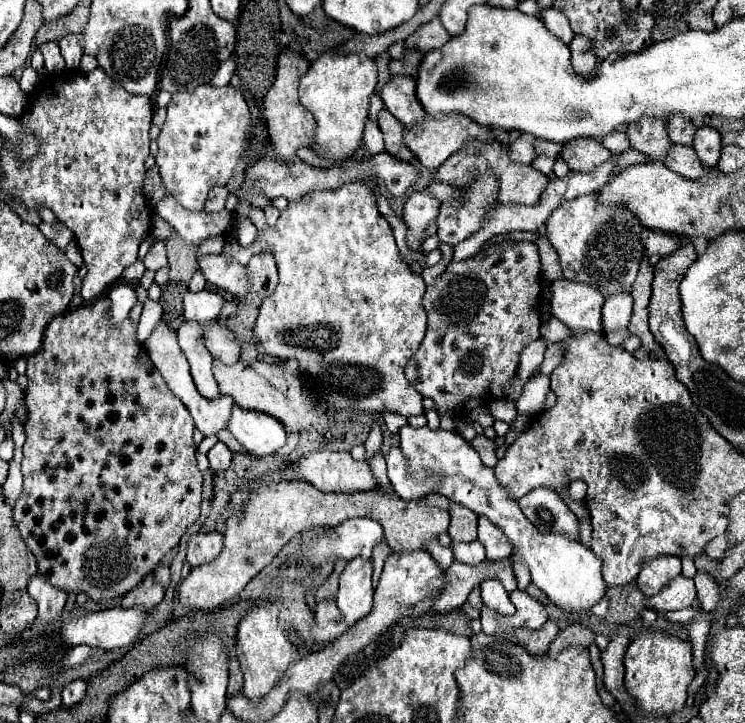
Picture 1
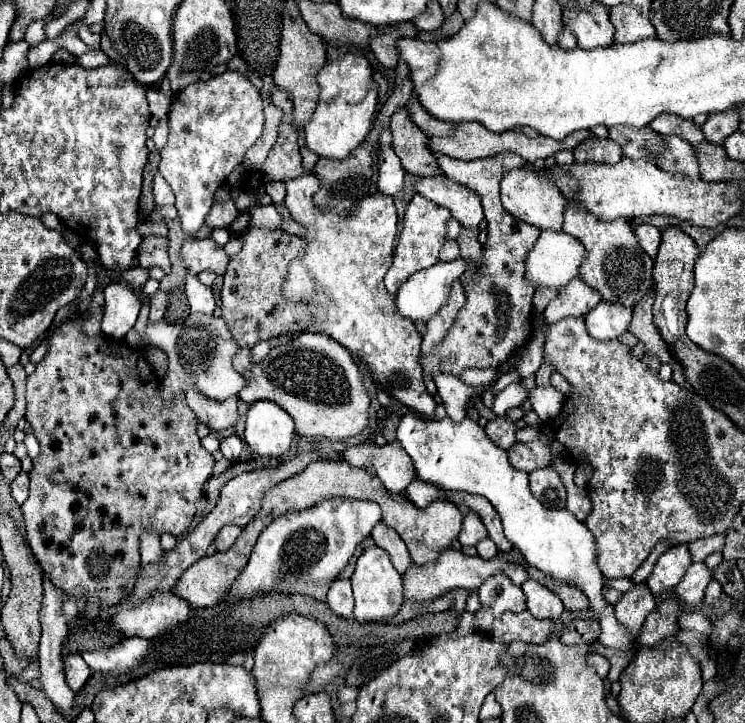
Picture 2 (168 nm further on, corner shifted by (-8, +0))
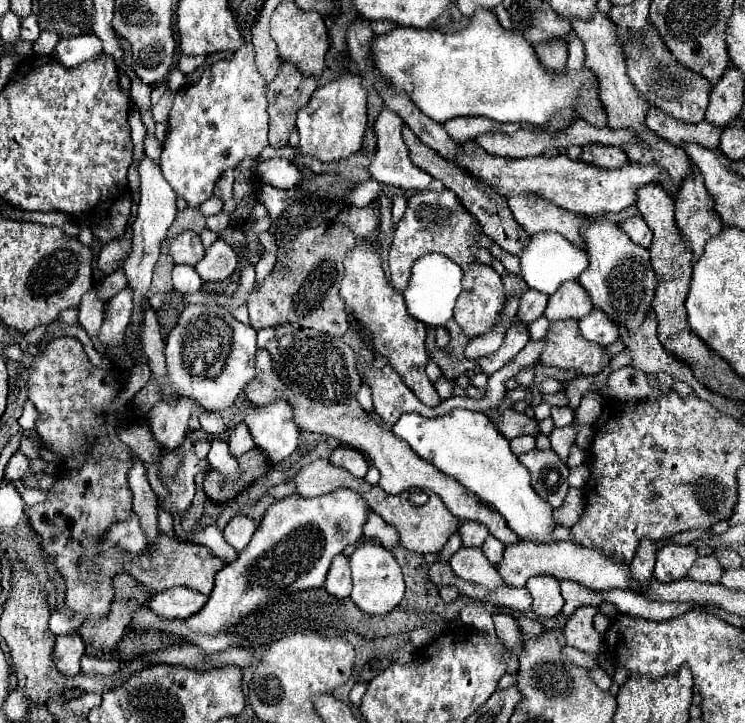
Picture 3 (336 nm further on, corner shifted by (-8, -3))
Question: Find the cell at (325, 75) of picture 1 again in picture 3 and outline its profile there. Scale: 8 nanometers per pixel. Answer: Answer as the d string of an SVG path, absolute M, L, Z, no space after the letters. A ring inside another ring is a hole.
M346 71L338 79L318 87L310 103L298 111L296 129L300 133L300 153L312 155L324 163L358 153L366 133L366 95L368 91L362 85L362 77L354 71Z

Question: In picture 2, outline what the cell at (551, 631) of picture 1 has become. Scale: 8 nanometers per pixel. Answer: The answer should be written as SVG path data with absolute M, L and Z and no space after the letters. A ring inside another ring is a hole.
M524 610L524 612L506 612L500 618L496 618L490 636L498 642L522 640L542 644L550 638L552 630L554 630L552 620L538 620L528 610Z

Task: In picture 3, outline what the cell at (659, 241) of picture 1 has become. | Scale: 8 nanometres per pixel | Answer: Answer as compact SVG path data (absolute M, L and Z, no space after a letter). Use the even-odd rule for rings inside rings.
M632 217L632 219L628 219L628 221L624 221L622 225L622 231L634 241L634 243L638 243L638 245L642 245L642 247L650 247L650 243L652 243L652 231L648 229L648 225L646 225L646 221L642 219L642 217Z

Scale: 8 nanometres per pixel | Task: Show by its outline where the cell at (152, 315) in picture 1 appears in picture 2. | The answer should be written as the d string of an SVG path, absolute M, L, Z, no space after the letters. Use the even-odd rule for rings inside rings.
M190 314L182 324L169 322L150 322L146 330L146 342L162 348L168 354L168 370L162 376L162 398L170 402L184 394L188 388L196 388L202 396L210 400L226 400L236 396L246 380L234 370L232 358L240 352L238 342L232 338L226 320L220 314Z

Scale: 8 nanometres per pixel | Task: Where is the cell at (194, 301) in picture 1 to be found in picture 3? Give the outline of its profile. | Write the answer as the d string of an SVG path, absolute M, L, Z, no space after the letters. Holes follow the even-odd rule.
M176 265L174 267L174 271L172 271L172 283L174 283L174 289L180 291L180 293L184 293L184 295L202 291L202 279L198 277L196 269L188 267L188 265Z

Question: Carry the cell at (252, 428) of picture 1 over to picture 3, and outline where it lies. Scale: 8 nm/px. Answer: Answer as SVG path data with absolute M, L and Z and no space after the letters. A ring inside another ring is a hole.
M284 399L248 411L244 423L250 429L256 447L274 463L284 461L298 447L300 431L292 423L292 407Z

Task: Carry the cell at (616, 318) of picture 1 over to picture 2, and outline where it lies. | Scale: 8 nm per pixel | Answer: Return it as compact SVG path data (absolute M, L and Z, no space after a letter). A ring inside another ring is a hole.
M600 302L596 308L592 308L584 322L586 322L586 330L592 338L598 340L614 340L620 334L626 332L628 324L632 318L632 310L626 306L618 306L618 304L608 304L608 302Z

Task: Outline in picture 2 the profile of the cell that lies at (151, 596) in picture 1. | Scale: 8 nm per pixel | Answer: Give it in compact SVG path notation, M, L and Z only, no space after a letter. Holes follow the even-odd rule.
M144 530L140 538L140 554L142 554L142 562L158 562L158 558L162 558L160 536L156 536L150 530Z

